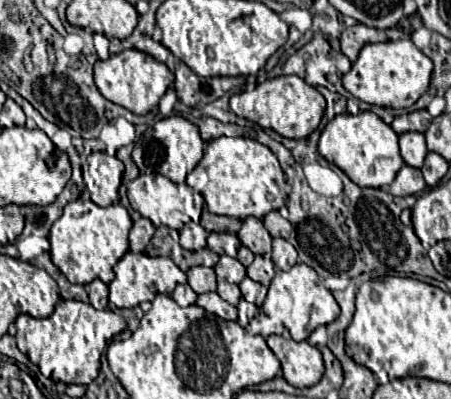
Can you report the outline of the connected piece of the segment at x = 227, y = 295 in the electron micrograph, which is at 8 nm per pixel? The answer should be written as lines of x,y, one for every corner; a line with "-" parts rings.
219,281
219,283
217,283
217,293
219,293
225,301
229,301
231,305
237,305
239,299
241,299
239,287
237,287
237,285
231,285
231,283
227,283
227,281

